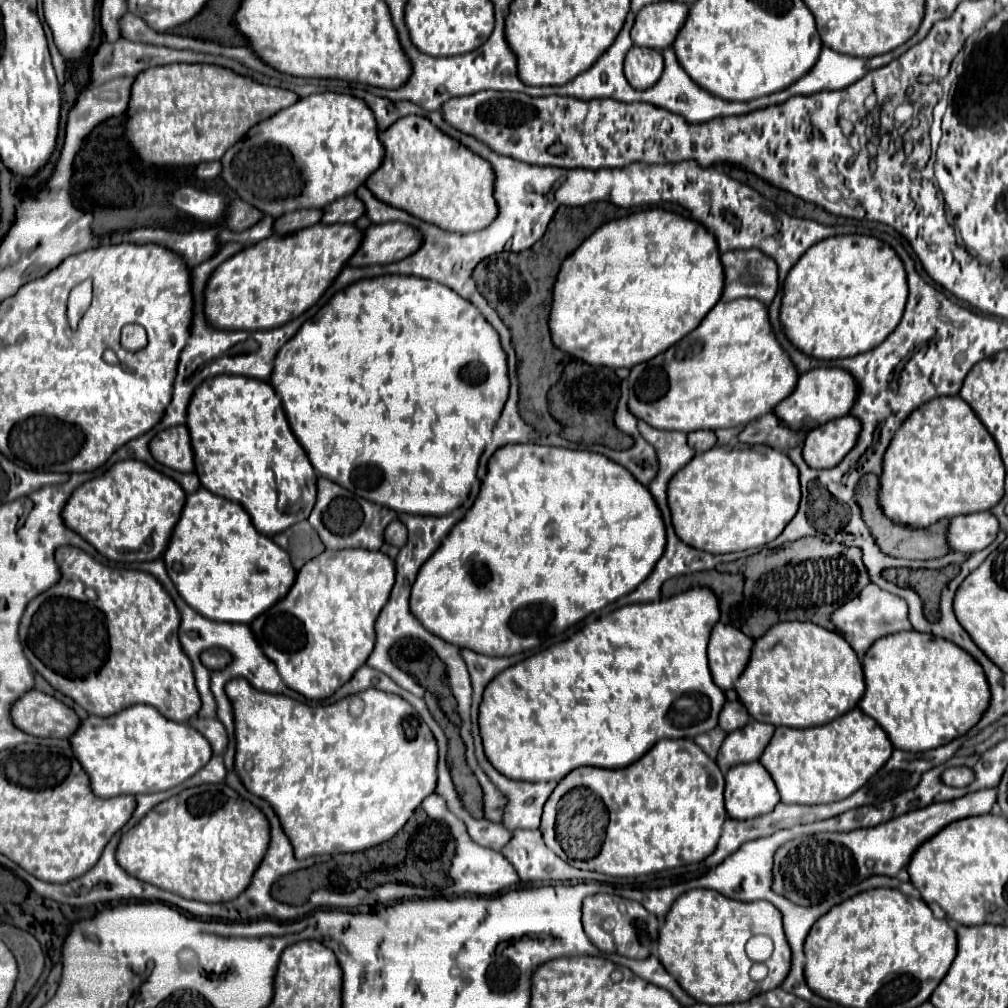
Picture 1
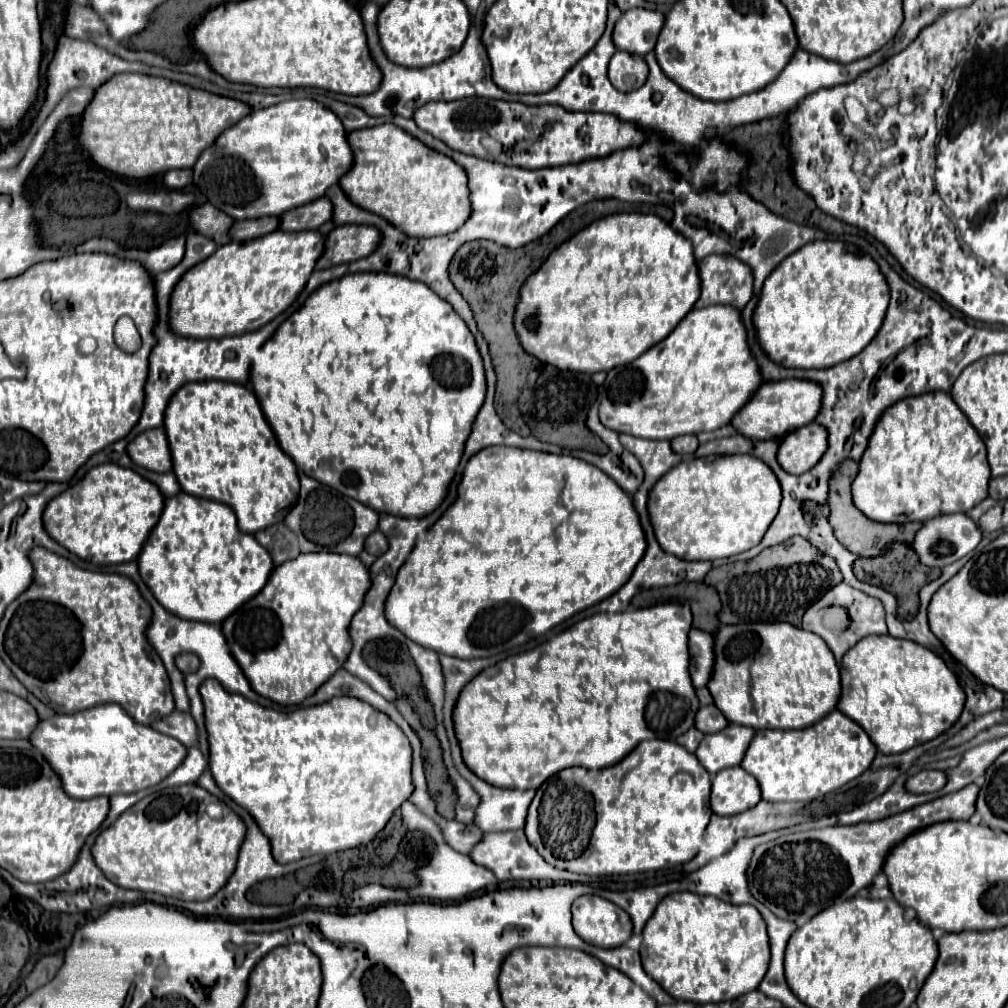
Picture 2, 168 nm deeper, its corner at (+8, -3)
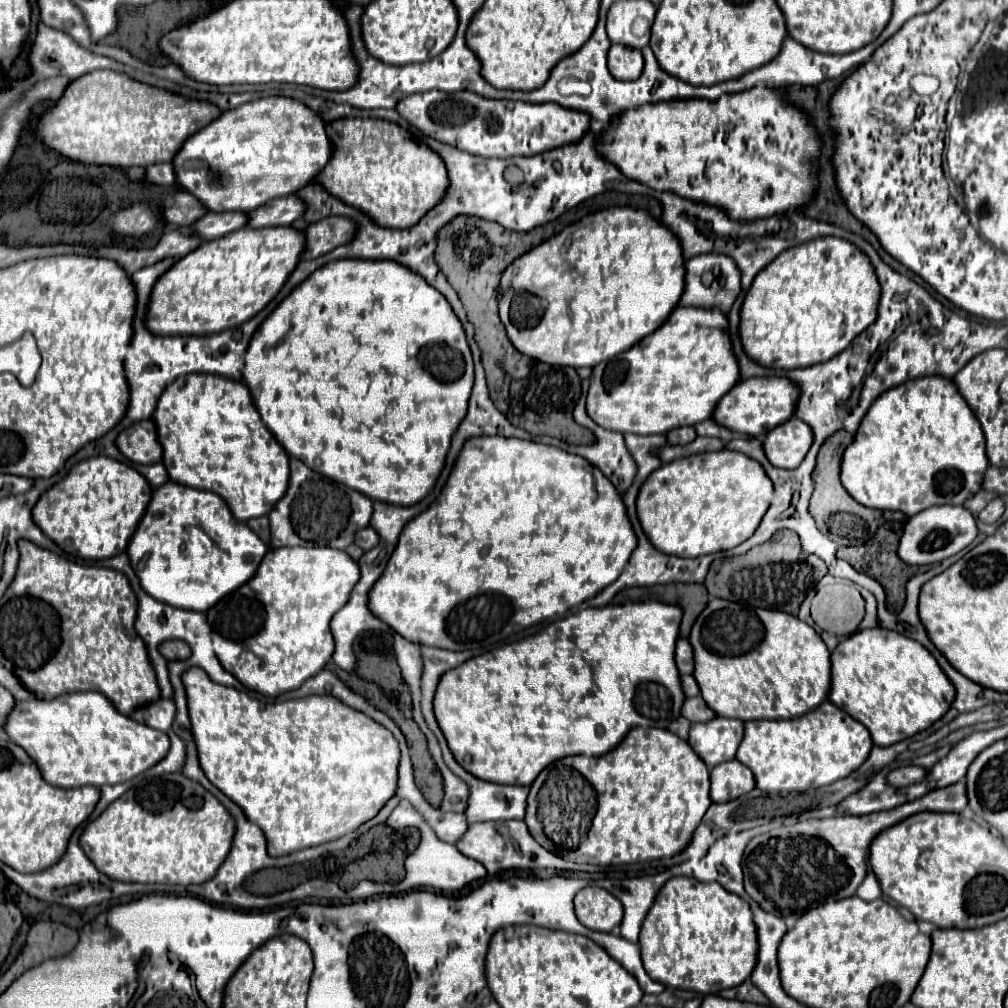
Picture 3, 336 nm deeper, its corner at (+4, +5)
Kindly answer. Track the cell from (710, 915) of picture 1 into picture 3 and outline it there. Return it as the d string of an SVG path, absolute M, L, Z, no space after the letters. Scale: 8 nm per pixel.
M676 876L660 888L650 912L642 922L640 952L648 974L652 974L652 978L664 984L666 988L694 990L700 994L716 994L724 988L734 988L742 984L746 978L750 978L758 954L756 926L752 922L748 902L724 890L718 882L704 884L696 878Z

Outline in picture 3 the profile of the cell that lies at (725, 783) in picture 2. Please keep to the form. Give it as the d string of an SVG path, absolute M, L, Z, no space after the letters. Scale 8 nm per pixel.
M728 760L710 772L710 798L712 802L728 802L756 786L752 772L738 760Z

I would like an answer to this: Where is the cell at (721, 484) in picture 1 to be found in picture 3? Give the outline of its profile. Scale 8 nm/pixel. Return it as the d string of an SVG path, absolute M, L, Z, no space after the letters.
M730 450L708 452L700 458L678 458L662 464L642 484L636 512L650 544L662 554L695 558L742 544L758 528L770 506L772 482L764 468Z

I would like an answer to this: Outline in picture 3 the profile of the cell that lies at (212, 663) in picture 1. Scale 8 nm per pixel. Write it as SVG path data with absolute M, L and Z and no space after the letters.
M166 640L158 646L158 650L166 660L186 660L186 658L190 658L190 648L182 640Z

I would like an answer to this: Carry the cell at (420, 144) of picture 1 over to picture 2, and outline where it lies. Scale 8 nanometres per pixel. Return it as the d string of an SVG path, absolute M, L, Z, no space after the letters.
M396 124L350 132L348 142L354 152L354 166L340 180L340 186L354 204L380 214L408 236L444 236L464 226L472 212L468 176L448 156L424 146Z

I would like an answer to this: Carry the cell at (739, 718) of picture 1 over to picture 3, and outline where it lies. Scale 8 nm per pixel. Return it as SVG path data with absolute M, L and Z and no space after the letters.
M696 696L696 698L686 698L684 702L686 702L686 704L684 704L684 710L680 710L680 712L682 712L682 716L688 718L690 722L708 722L710 718L716 716L716 714L706 706L706 702L704 702L700 696Z

